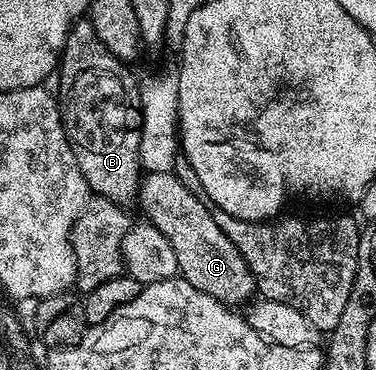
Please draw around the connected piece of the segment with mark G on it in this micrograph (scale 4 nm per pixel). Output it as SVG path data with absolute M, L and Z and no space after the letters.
M146 171L138 185L136 203L142 206L146 214L143 215L145 222L156 225L156 229L168 237L172 250L176 252L178 275L181 278L227 305L246 305L255 298L254 274L250 272L242 254L232 245L232 241L228 241L224 229L216 225L214 211L195 192L188 190L173 171Z

